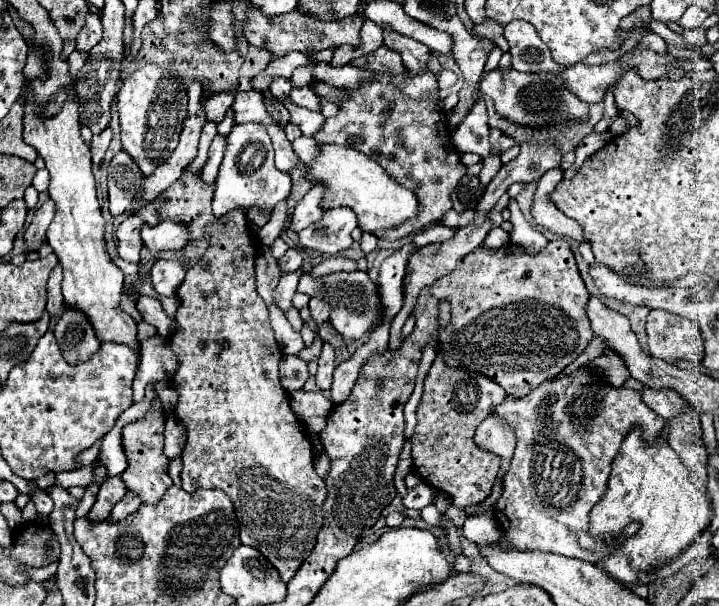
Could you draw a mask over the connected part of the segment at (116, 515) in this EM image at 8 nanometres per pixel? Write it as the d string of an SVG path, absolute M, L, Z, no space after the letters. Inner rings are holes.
M130 491L124 495L124 499L120 499L114 505L114 509L110 513L110 521L122 521L122 519L126 519L126 515L132 515L138 507L140 507L140 499Z

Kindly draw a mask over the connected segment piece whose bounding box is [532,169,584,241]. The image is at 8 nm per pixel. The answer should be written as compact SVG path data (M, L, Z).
M550 169L542 175L538 181L534 199L532 199L532 217L536 225L542 225L544 229L560 235L560 237L570 237L576 241L584 241L582 229L576 221L568 219L562 211L558 211L550 199L550 193L554 191L556 183L562 181L562 169Z

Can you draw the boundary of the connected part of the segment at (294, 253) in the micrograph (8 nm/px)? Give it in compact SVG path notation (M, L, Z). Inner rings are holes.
M290 247L290 249L286 251L286 255L278 259L278 265L280 265L280 271L286 273L286 271L296 271L296 269L300 269L300 267L302 267L302 261L304 261L302 251L300 251L298 247Z

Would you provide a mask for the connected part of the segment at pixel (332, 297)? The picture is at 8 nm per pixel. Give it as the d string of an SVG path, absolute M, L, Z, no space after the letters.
M352 271L352 273L330 273L324 275L320 279L312 279L310 273L302 273L300 283L298 283L298 291L306 293L306 295L324 295L326 301L332 307L330 313L330 321L334 325L334 329L350 339L362 339L364 335L368 335L380 321L382 321L382 297L378 287L372 283L372 279L368 277L368 273L364 271Z

